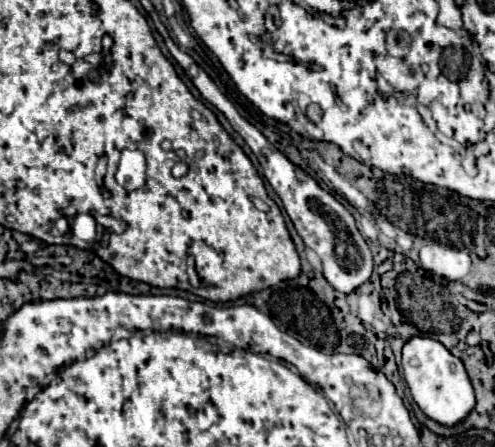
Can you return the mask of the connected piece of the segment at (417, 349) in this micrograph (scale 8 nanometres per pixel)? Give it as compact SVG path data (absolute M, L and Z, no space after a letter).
M412 336L402 348L402 368L414 402L428 418L444 426L454 426L472 412L476 400L464 364L438 340L428 336Z

